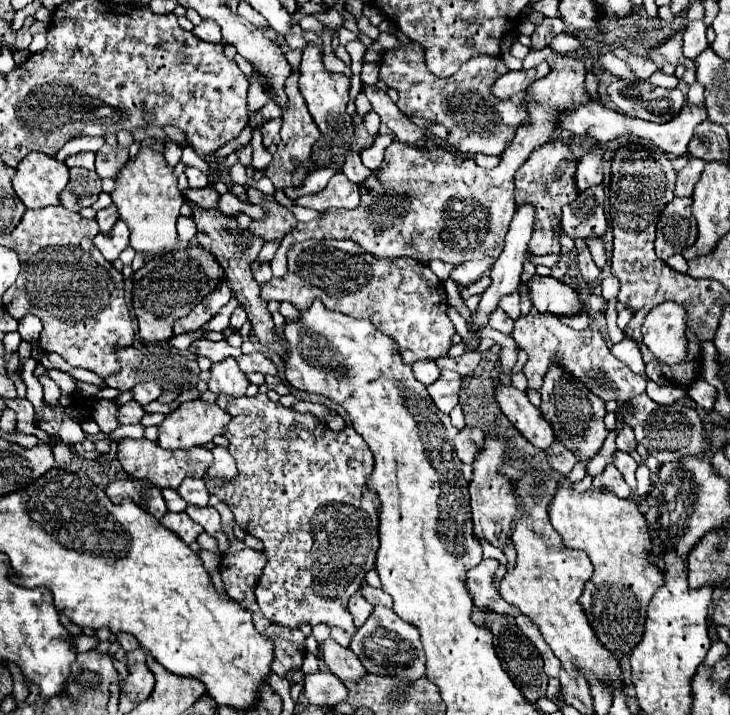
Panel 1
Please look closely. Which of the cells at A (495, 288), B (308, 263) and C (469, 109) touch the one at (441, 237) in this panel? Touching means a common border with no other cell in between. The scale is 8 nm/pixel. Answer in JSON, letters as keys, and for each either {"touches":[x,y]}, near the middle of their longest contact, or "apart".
{"A":{"touches":[507,232]},"B":{"touches":[364,249]},"C":{"touches":[520,124]}}

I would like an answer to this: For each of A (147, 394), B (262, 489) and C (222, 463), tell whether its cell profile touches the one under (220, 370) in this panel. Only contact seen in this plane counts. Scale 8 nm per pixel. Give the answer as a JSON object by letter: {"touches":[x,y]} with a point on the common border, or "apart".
{"A":"apart","B":{"touches":[231,395]},"C":"apart"}

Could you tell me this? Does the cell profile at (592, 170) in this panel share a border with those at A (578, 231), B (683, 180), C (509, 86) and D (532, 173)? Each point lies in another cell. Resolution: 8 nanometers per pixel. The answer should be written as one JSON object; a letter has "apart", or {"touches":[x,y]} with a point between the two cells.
{"A":{"touches":[589,188]},"B":"apart","C":"apart","D":{"touches":[575,176]}}

